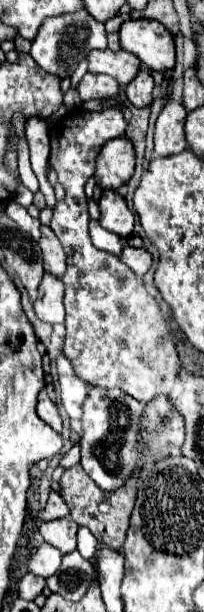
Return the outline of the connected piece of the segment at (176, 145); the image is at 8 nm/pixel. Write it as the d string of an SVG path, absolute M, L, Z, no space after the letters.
M168 101L162 113L158 115L156 129L154 129L154 151L158 157L176 155L186 149L186 137L184 137L184 121L186 121L186 109L182 103Z

